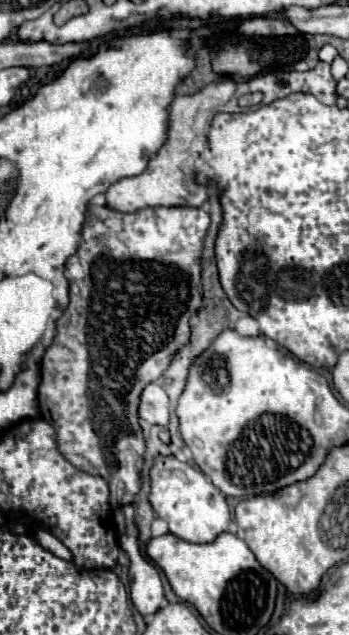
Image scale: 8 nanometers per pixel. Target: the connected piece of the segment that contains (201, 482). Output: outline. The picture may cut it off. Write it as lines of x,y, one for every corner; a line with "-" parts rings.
166,456
156,460
154,468
150,470
150,478
152,478
150,504
154,512
168,522
170,532
174,536
180,536
188,542
204,544
214,542
222,532
228,530
230,508
226,504
226,498
204,472
176,460
174,456

